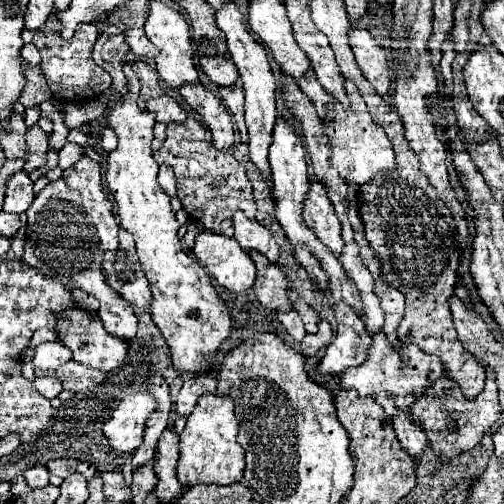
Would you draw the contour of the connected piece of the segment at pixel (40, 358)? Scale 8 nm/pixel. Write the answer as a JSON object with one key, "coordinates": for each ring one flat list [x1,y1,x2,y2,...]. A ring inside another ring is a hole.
{"coordinates":[[45,342,35,348,35,356,31,362,33,362,33,368,57,370,67,360,71,360,69,348,61,346,59,342]]}

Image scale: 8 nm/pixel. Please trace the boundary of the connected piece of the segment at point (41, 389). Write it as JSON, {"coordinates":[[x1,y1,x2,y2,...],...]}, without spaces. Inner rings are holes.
{"coordinates":[[47,376,47,378,35,378,33,384,35,384,37,392,39,392,43,398,47,398,47,400,53,400,53,398,59,396,59,392,63,390,61,384,57,382,57,378,51,378,51,376]]}

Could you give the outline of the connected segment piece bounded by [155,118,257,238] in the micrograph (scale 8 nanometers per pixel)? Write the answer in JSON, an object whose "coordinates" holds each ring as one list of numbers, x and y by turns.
{"coordinates":[[187,118,179,124,167,126,167,138,163,146,155,152,159,164,169,164,177,176,177,198,189,218,199,220,207,230,219,232,223,236,233,236,231,216,235,210,243,210,245,216,255,218,257,206,251,194,251,182,245,168,235,160,233,150,217,150,209,128,205,128,195,118]]}

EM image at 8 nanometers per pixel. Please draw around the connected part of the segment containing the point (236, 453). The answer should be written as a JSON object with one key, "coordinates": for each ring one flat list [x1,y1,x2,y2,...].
{"coordinates":[[203,394,193,412,187,416,185,430,181,432,181,454,177,464,177,478,181,484,233,484,243,478,245,452,237,442,239,422,233,416,233,400,227,394]]}

